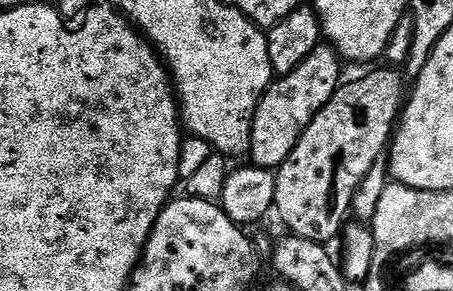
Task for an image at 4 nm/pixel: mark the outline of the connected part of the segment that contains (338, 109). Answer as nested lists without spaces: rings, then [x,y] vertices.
[[[384,67],[369,73],[361,82],[346,80],[338,88],[337,94],[311,119],[311,123],[297,140],[297,145],[291,155],[276,170],[275,176],[275,213],[281,216],[288,232],[294,237],[311,239],[329,243],[333,236],[338,236],[342,230],[341,216],[350,208],[353,192],[359,187],[361,178],[369,174],[372,165],[378,164],[377,157],[386,152],[391,134],[395,129],[399,112],[403,107],[403,93],[401,97],[401,81],[403,77],[396,68]]]

